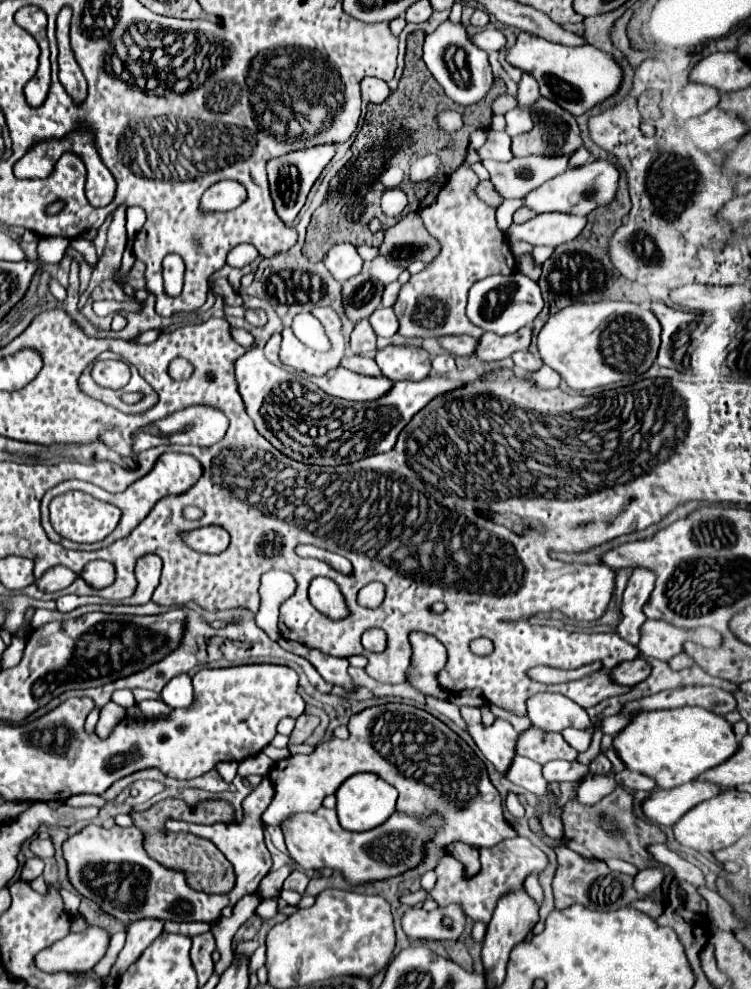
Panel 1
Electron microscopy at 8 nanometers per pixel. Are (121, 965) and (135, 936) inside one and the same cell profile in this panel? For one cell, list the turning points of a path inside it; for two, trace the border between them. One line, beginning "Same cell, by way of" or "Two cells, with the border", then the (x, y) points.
Same cell, by way of (128, 950)

